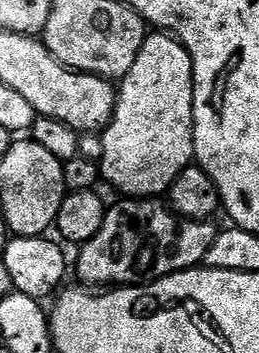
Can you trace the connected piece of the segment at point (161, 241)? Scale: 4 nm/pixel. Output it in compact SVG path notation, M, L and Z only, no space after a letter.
M126 196L118 201L122 202L107 209L100 232L96 232L92 240L81 243L78 278L82 282L79 283L94 288L145 286L147 282L179 274L181 270L201 267L208 256L208 248L218 239L219 227L213 226L213 221L182 218L158 198Z

